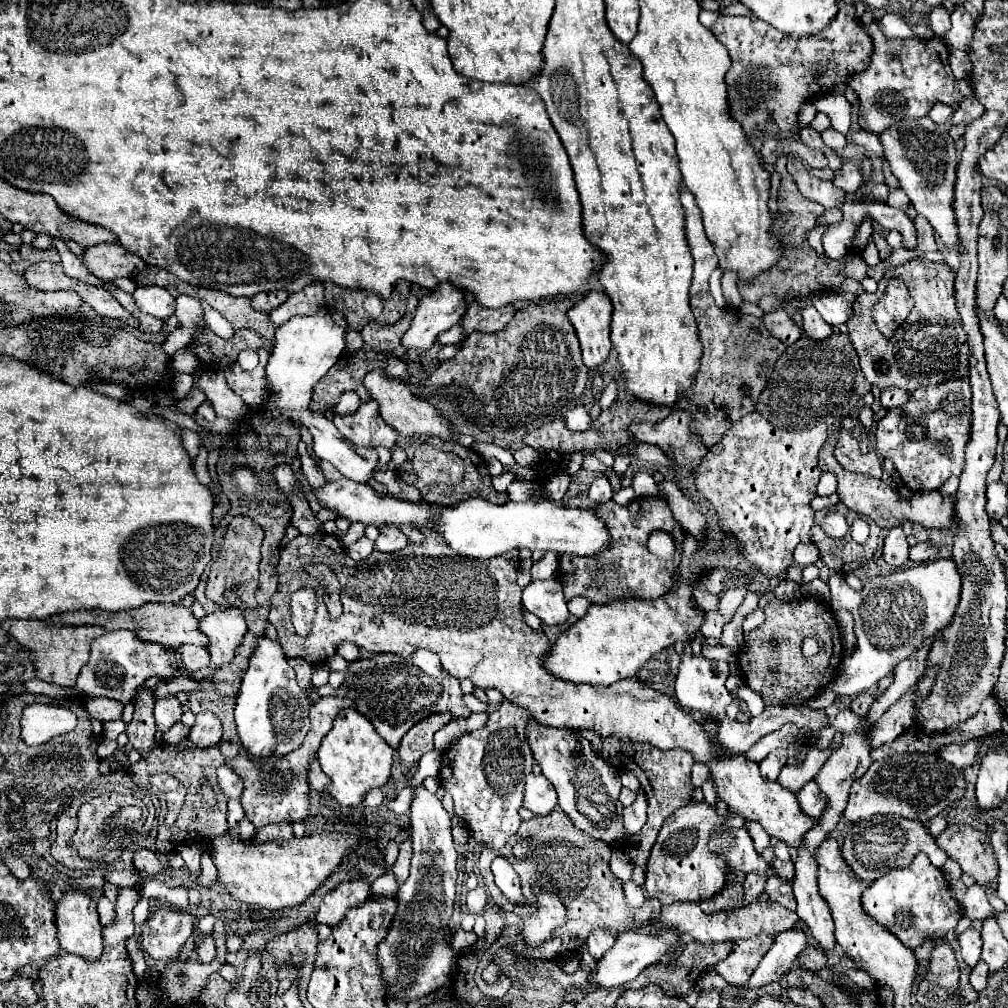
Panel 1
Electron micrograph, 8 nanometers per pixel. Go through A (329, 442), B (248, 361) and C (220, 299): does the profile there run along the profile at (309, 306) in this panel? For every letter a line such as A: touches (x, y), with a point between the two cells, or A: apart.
A: touches (301, 315)
B: apart
C: touches (270, 320)

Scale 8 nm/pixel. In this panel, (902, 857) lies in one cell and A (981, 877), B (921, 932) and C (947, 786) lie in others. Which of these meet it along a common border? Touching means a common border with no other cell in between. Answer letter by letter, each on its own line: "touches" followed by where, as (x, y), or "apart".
A: touches (941, 848)
B: touches (909, 865)
C: touches (892, 814)

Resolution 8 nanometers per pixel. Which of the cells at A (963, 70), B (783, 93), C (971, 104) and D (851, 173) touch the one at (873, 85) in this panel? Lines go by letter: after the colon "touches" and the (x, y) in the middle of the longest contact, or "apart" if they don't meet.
A: touches (951, 69)
B: touches (869, 55)
C: touches (963, 99)
D: apart

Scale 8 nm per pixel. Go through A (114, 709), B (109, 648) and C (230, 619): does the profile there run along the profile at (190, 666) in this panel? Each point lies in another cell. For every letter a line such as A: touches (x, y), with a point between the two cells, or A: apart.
A: apart
B: touches (174, 657)
C: touches (207, 663)

